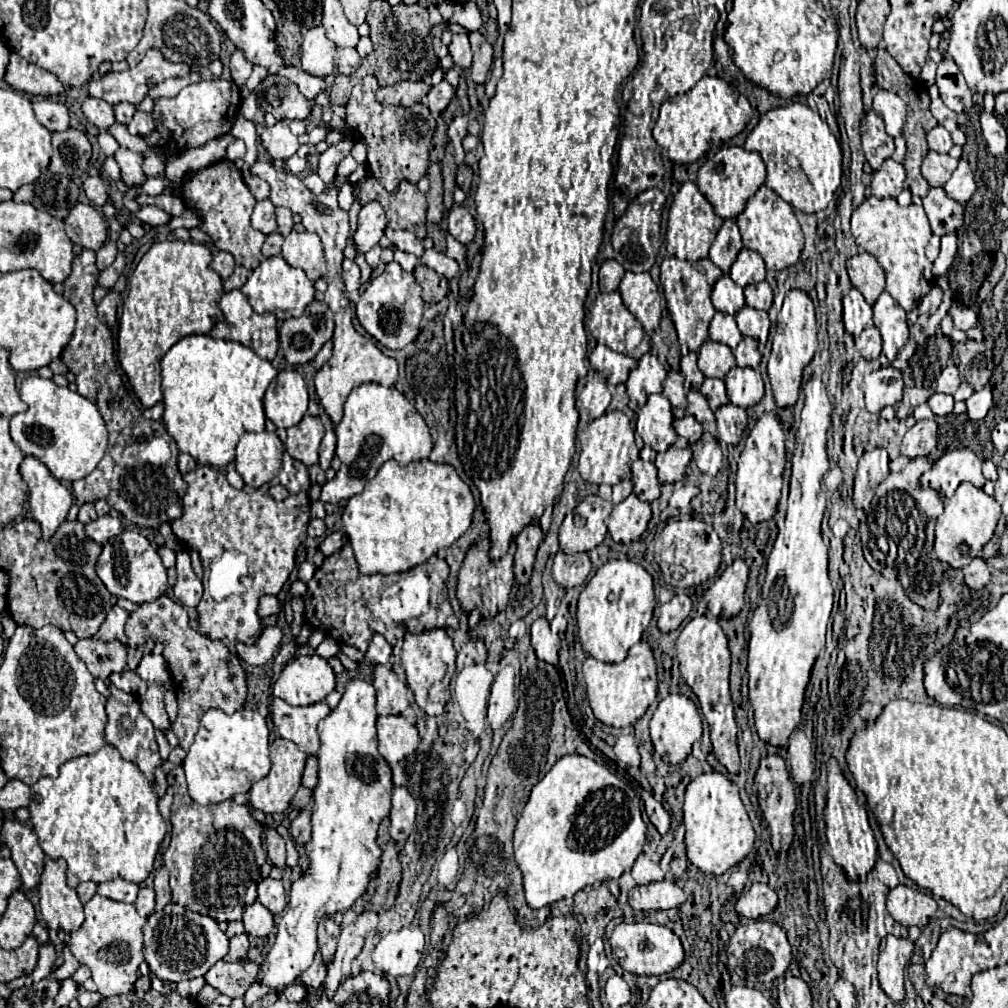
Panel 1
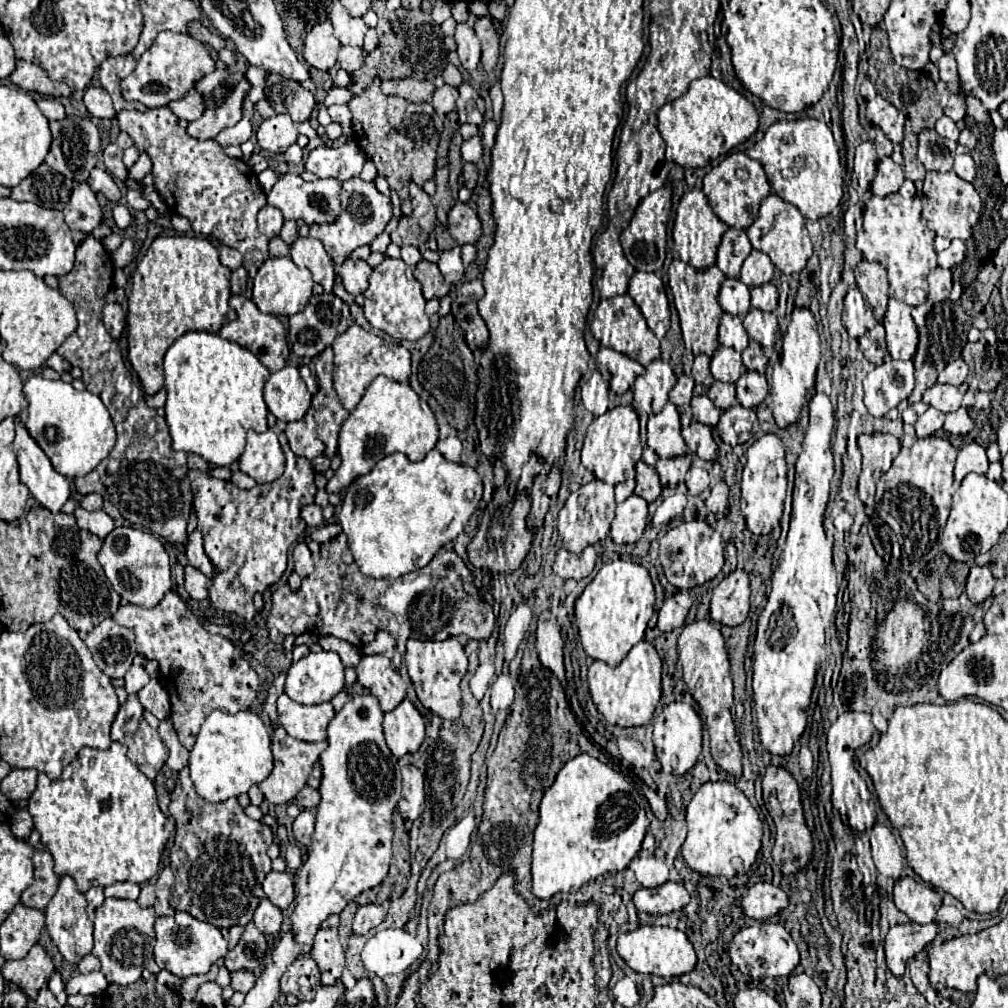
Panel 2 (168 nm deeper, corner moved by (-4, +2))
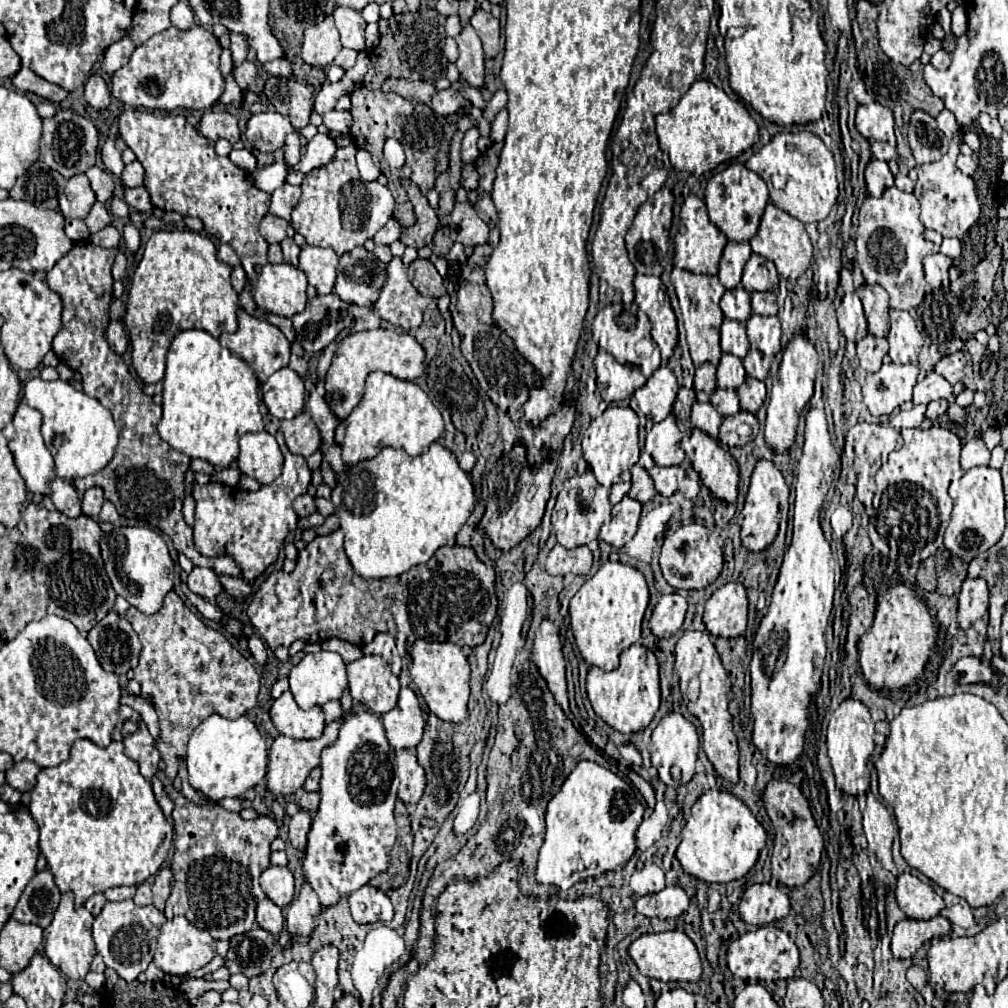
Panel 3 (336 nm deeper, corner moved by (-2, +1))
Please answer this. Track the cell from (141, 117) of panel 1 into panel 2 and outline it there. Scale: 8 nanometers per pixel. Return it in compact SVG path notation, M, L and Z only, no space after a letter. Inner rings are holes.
M128 54L126 56L110 57L108 60L104 60L102 66L100 66L100 70L98 70L98 72L100 72L100 84L102 84L102 88L108 90L116 112L120 112L120 110L124 109L144 112L148 109L140 102L126 102L120 93L119 81L122 80L126 74L130 74L135 67L136 60L134 60L131 54Z

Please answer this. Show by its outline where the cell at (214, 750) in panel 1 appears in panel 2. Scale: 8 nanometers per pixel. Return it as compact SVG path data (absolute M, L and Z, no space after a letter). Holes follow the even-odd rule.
M212 710L200 728L194 748L190 750L190 778L196 792L206 802L224 802L232 796L248 792L250 786L260 784L272 772L270 736L264 722L254 712L228 714Z

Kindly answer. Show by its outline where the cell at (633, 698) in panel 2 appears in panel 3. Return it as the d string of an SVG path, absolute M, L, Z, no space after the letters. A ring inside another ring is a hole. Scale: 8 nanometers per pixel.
M634 643L620 655L620 667L606 673L592 667L586 683L588 699L596 715L608 723L618 733L644 731L660 707L660 681L658 681L658 661L650 649Z

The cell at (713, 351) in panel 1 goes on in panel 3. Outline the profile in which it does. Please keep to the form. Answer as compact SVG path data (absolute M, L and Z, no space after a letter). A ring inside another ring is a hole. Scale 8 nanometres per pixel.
M724 353L718 365L718 387L720 389L738 389L746 379L746 371L742 359Z

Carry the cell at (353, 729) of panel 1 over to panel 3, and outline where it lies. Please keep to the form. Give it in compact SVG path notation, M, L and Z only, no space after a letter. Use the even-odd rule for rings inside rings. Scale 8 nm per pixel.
M352 713L340 727L338 741L322 751L322 779L320 779L320 807L312 819L308 833L308 847L304 859L304 873L316 891L322 907L334 905L340 897L348 897L366 885L372 877L382 873L390 861L390 849L396 841L394 803L398 791L398 777L394 769L394 749L386 739L384 725L376 713Z

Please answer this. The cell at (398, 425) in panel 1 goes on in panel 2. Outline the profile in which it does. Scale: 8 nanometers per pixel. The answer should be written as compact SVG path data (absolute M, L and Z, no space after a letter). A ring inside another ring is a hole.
M378 376L366 388L366 394L358 402L358 406L342 424L338 440L341 466L328 480L326 491L328 494L340 493L344 488L348 488L358 476L368 474L376 466L376 462L386 456L386 452L402 452L412 462L422 460L436 446L436 440L438 424L428 404L422 402L408 384L400 384L386 376Z

